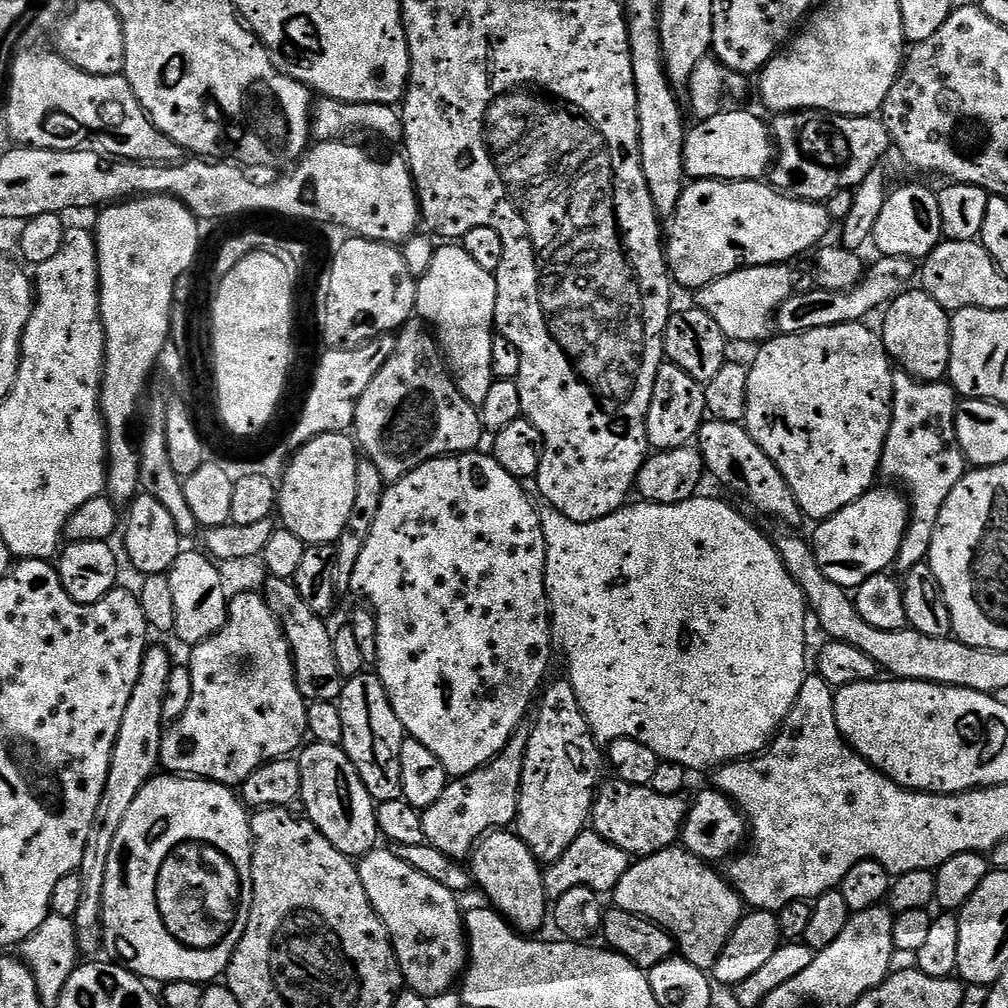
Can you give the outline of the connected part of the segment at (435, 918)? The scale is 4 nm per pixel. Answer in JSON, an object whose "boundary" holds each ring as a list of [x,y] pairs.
{"boundary":[[[373,850],[359,861],[358,867],[362,886],[366,886],[366,894],[380,916],[380,921],[386,926],[388,936],[392,939],[392,949],[396,951],[398,966],[404,975],[405,985],[420,996],[431,997],[447,993],[452,983],[455,985],[461,979],[468,962],[468,946],[466,929],[462,919],[462,908],[456,901],[456,896],[444,884],[439,884],[432,876],[419,872],[412,864],[399,860],[397,853]]]}

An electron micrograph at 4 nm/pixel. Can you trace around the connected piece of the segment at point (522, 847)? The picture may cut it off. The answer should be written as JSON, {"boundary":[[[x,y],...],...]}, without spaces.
{"boundary":[[[512,830],[488,833],[472,850],[472,876],[484,891],[489,905],[495,908],[513,928],[524,934],[536,934],[550,916],[550,901],[544,889],[540,861],[530,854],[526,842]]]}

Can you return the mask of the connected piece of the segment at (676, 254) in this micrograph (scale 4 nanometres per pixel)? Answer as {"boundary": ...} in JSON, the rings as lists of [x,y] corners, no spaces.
{"boundary":[[[698,180],[689,183],[685,187],[682,198],[676,207],[676,212],[670,218],[670,224],[672,224],[672,229],[669,232],[667,229],[666,232],[666,255],[669,273],[679,287],[681,284],[684,288],[695,290],[706,287],[710,282],[714,282],[726,274],[734,274],[739,268],[753,268],[754,266],[766,266],[767,264],[788,264],[792,262],[795,256],[800,256],[803,252],[810,251],[809,253],[811,253],[813,249],[827,241],[824,239],[828,236],[828,227],[833,227],[834,221],[823,203],[815,204],[809,200],[795,200],[789,196],[783,196],[782,193],[777,192],[771,183],[768,182],[758,180]]]}

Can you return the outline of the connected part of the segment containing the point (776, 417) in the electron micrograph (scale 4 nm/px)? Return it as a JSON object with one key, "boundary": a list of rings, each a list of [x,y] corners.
{"boundary":[[[857,322],[819,328],[809,332],[799,332],[789,336],[776,334],[765,339],[759,345],[758,351],[760,353],[753,360],[750,360],[748,401],[746,402],[746,414],[744,415],[743,423],[746,425],[748,433],[754,438],[754,442],[758,442],[758,446],[771,458],[774,466],[778,466],[782,478],[786,478],[786,482],[798,502],[801,513],[807,519],[809,516],[812,522],[827,520],[828,517],[838,514],[838,510],[850,506],[850,502],[854,502],[859,496],[866,494],[869,488],[873,487],[878,480],[882,450],[892,421],[892,374],[894,365],[888,359],[888,351],[884,348],[883,340],[880,339],[875,331],[871,332],[866,325],[867,323]]]}

